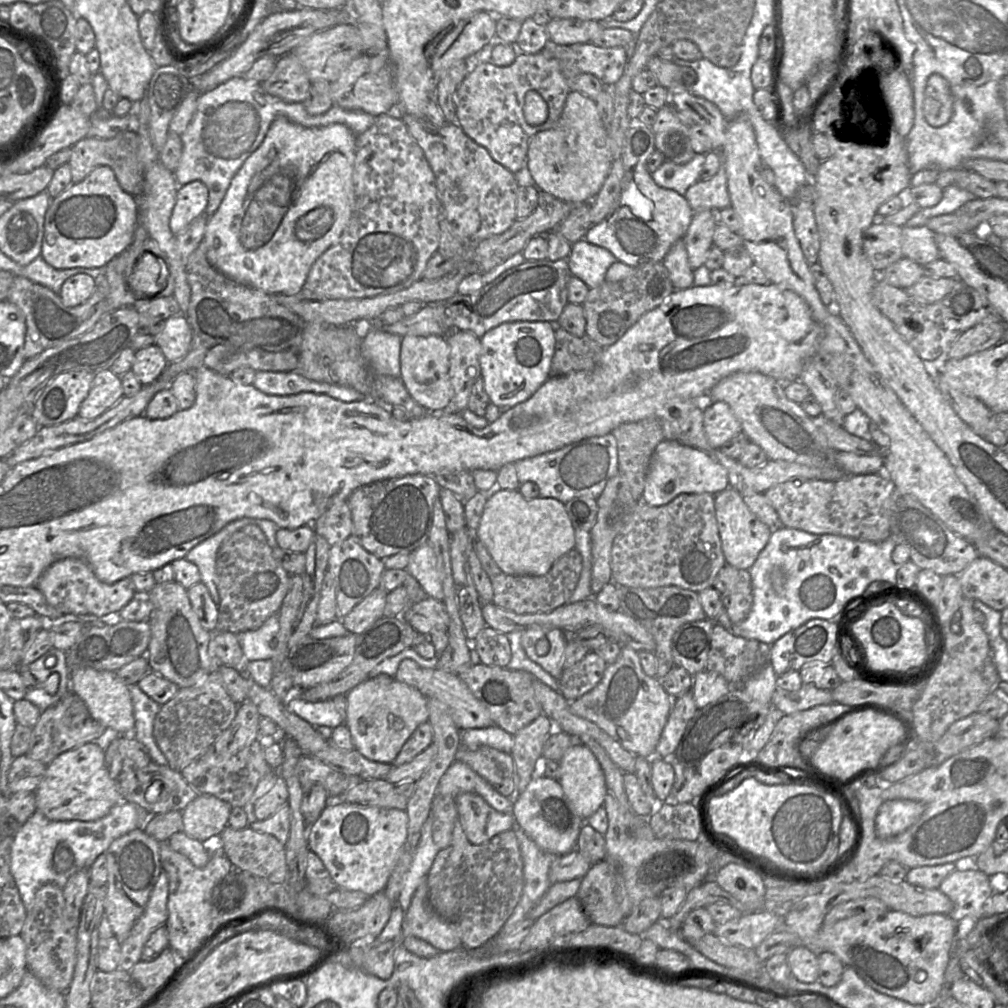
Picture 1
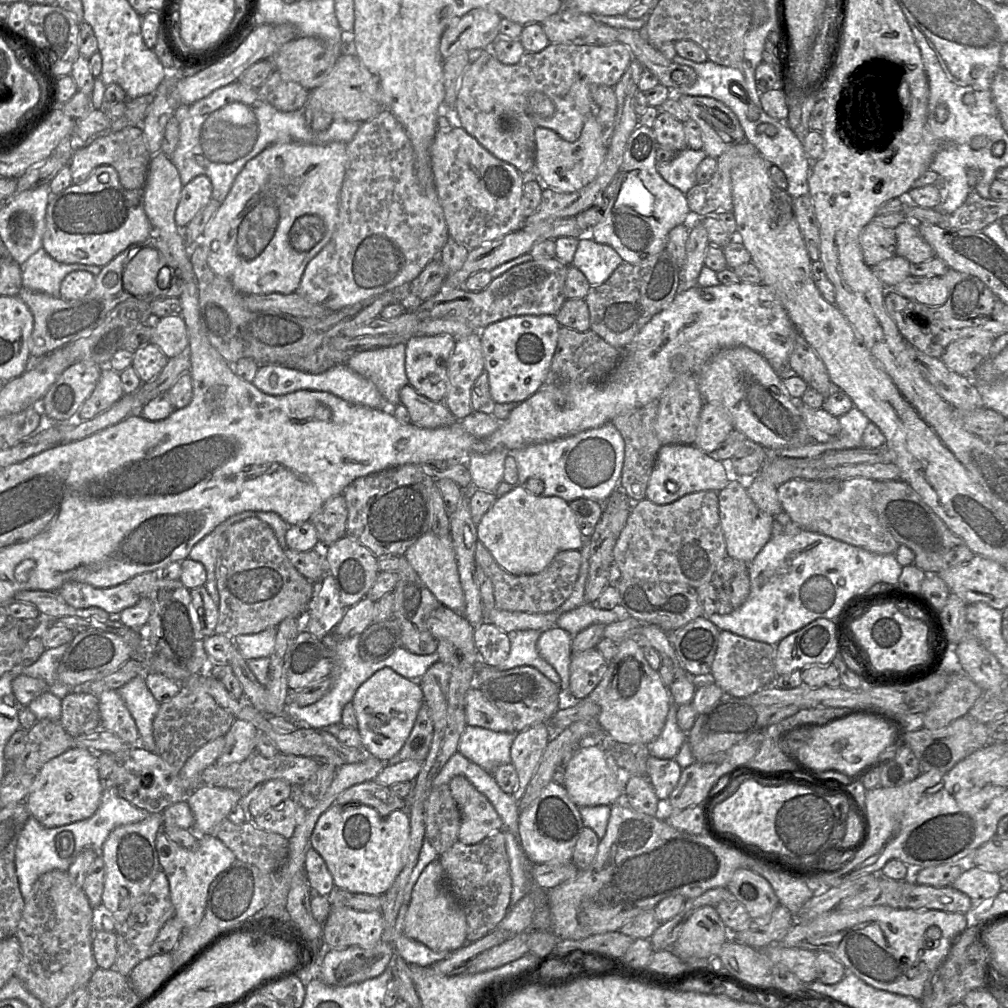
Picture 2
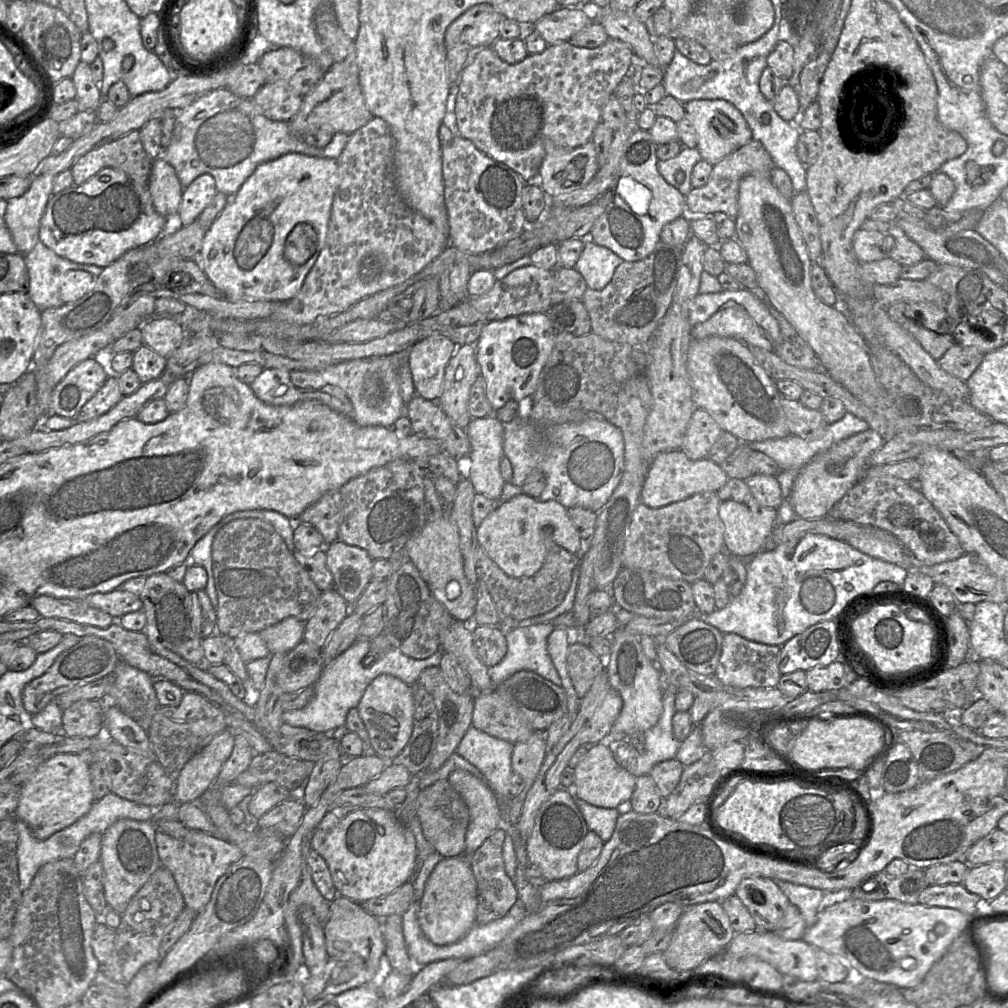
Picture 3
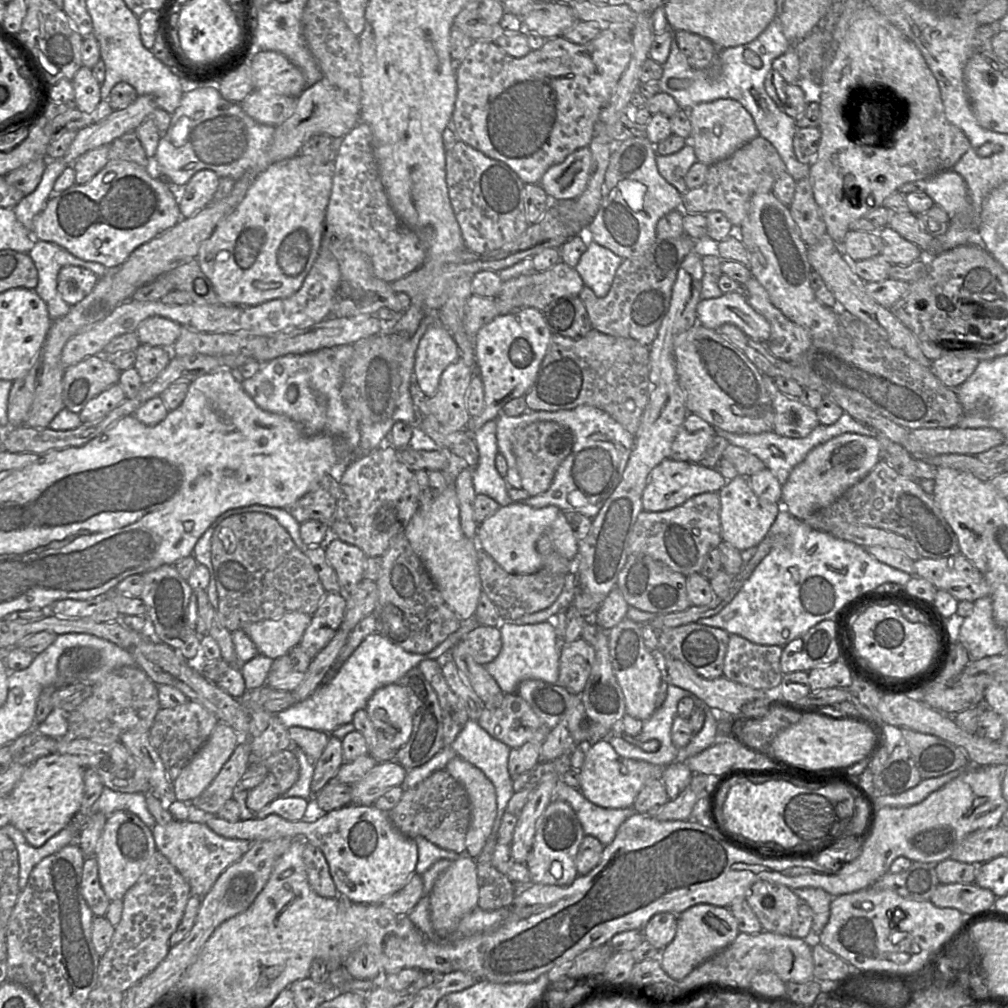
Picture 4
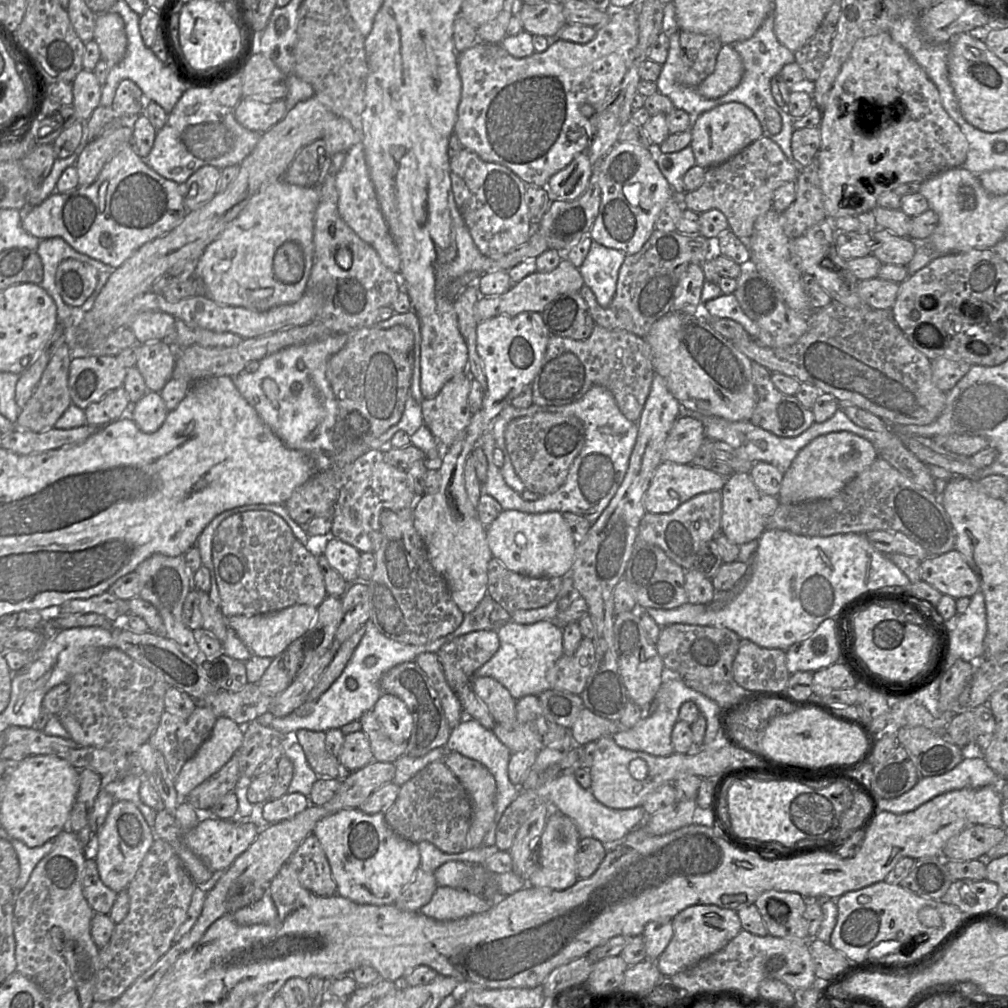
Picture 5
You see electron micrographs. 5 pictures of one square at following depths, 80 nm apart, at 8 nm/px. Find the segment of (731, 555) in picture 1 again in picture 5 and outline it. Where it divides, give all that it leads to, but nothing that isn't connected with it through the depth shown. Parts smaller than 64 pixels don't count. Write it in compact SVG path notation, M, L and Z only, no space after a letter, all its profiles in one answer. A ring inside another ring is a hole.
M732 473L726 479L721 493L721 533L738 546L756 540L761 536L765 531L767 520L780 503L776 496L761 492L752 481L750 473Z

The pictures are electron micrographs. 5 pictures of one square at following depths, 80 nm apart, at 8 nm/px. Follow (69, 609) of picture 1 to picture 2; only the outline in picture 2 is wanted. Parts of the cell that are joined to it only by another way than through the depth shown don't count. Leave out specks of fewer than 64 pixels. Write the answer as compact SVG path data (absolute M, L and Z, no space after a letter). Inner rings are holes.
M69 581L57 593L74 608L97 607L110 615L120 614L124 609L134 606L141 597L128 582L98 588L87 583Z

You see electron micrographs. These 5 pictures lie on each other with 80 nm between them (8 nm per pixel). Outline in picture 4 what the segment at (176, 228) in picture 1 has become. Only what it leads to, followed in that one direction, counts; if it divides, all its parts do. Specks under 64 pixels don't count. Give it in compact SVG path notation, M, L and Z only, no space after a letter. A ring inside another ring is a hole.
M212 170L198 171L187 182L184 195L179 200L182 218L188 218L208 205L214 197L220 177Z

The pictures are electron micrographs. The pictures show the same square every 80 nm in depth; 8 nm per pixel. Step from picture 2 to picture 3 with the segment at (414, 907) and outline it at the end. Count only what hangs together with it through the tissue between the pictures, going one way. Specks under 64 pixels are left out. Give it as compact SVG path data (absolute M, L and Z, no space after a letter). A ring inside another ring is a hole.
M464 855L442 859L430 874L419 902L418 923L433 944L457 942L476 924L477 883Z

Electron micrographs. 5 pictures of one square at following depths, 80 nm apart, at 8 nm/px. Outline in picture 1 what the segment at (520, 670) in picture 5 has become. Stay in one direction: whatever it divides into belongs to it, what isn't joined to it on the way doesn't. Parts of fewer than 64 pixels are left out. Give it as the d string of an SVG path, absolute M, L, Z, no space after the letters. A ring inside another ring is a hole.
M522 632L508 633L506 636L510 638L511 648L511 660L506 668L508 670L523 670L529 672L552 690L558 691L558 680L527 656L521 645Z

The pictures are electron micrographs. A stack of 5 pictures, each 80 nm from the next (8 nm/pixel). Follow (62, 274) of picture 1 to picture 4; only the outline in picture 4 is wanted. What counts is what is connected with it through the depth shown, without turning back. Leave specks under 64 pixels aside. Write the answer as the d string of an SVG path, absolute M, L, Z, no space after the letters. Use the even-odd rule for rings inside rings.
M37 240L28 255L33 260L38 272L38 283L34 291L46 303L52 321L65 316L71 307L62 299L57 290L57 277L62 267L80 266L92 271L98 277L108 271L104 265L77 258L52 242Z

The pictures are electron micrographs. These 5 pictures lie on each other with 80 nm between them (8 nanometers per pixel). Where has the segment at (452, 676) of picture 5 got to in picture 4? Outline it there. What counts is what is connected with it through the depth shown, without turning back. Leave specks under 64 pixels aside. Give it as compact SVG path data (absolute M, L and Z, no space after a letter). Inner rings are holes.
M479 625L456 645L470 655L476 663L485 665L492 662L502 649L500 629Z

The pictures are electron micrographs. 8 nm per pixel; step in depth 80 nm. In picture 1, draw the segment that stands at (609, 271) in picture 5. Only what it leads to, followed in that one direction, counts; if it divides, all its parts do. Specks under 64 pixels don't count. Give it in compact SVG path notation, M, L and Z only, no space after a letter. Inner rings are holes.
M583 239L572 244L567 258L571 275L582 280L589 289L605 281L607 269L616 261L611 252Z

